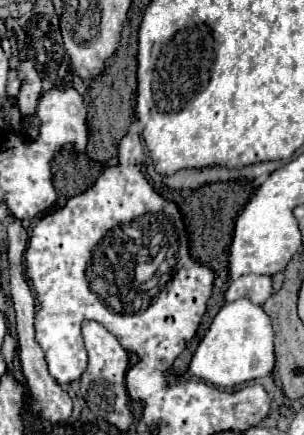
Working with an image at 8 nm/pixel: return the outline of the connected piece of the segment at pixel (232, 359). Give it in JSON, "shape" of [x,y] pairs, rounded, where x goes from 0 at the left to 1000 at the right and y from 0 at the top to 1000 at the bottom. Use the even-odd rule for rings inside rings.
{"shape":[[[786,685],[760,699],[740,699],[714,717],[681,768],[655,786],[648,809],[635,814],[622,851],[635,864],[720,892],[773,892],[799,878],[891,860],[898,837],[898,754],[885,726],[859,703],[813,685]]]}

